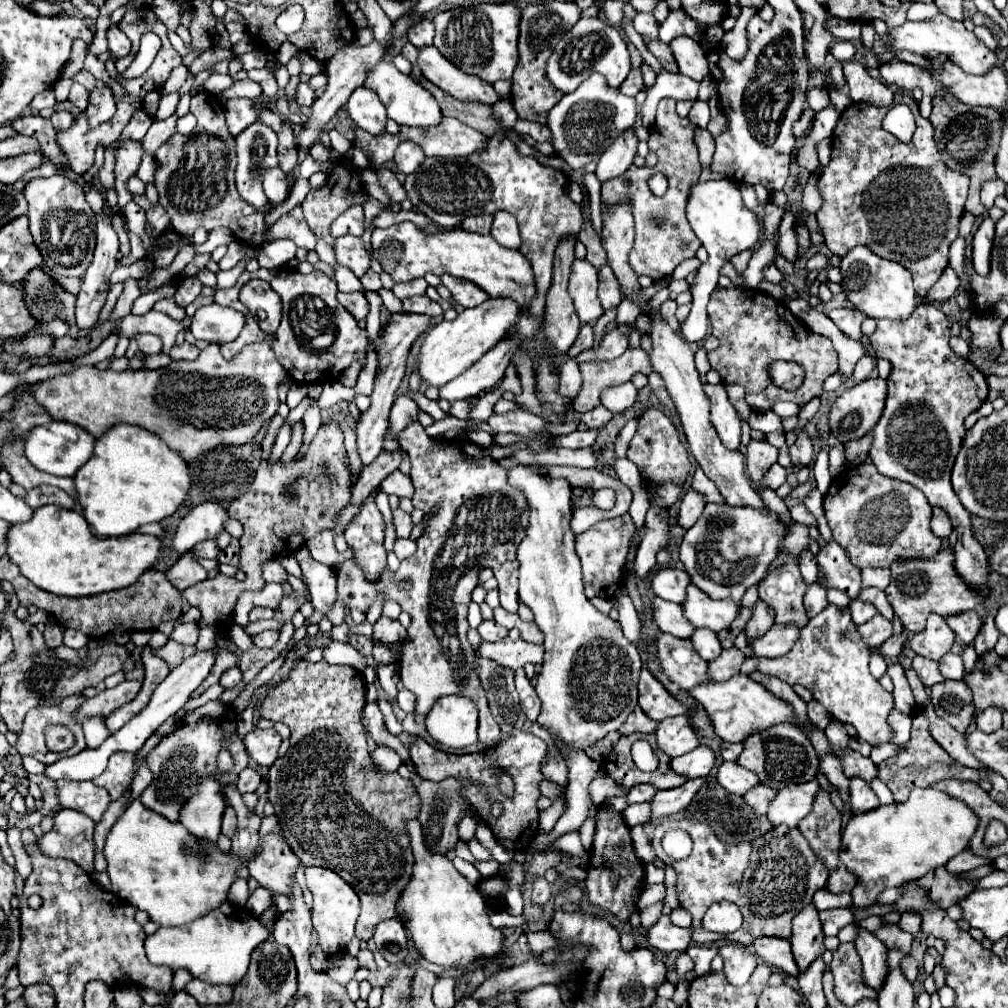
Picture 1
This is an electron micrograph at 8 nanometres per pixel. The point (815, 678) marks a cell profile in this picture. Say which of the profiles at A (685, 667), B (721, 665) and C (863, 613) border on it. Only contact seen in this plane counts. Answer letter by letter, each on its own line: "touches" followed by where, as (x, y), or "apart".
A: apart
B: touches (741, 665)
C: touches (852, 617)

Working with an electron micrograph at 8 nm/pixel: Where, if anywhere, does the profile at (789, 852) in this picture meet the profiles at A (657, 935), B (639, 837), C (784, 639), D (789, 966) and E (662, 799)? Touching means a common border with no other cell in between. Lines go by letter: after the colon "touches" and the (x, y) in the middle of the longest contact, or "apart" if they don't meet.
A: touches (690, 935)
B: touches (652, 847)
C: apart
D: touches (768, 936)
E: touches (666, 817)

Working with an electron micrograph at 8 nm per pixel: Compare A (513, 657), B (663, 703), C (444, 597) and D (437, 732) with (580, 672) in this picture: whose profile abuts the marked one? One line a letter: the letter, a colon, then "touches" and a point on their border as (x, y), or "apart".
A: touches (543, 656)
B: touches (637, 685)
C: touches (525, 532)
D: apart

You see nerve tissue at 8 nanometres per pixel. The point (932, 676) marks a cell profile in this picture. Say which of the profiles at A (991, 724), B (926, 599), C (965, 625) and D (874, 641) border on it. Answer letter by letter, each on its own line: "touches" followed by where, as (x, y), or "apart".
A: apart
B: apart
C: apart
D: apart

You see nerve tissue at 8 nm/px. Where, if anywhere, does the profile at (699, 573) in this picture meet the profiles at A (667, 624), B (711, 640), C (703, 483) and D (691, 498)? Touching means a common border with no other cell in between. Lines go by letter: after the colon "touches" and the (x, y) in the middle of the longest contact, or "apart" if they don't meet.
A: apart
B: apart
C: touches (714, 501)
D: touches (698, 517)

